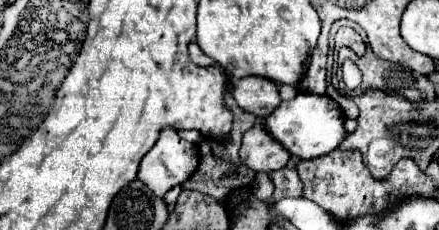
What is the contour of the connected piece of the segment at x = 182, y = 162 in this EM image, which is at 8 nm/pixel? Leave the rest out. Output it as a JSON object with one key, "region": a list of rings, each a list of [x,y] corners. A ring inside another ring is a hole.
{"region":[[[169,126],[169,128],[163,128],[163,132],[161,132],[159,140],[155,142],[155,146],[143,156],[137,178],[141,182],[145,182],[153,190],[153,194],[163,198],[173,186],[183,184],[187,178],[191,178],[195,174],[197,166],[199,166],[199,148],[197,148],[197,144],[183,140],[177,134],[177,130]]]}

